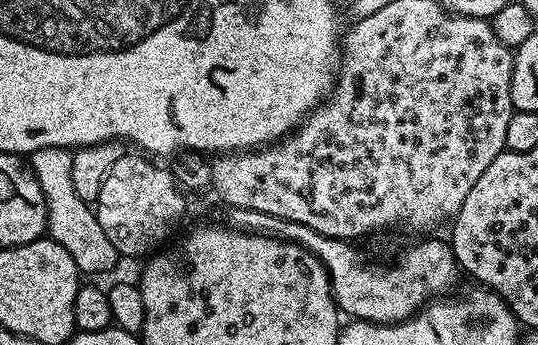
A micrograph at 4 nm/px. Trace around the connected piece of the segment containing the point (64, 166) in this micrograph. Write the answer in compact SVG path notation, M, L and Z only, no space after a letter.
M48 146L44 150L29 153L28 167L34 171L40 190L44 190L46 199L46 232L49 239L55 240L76 262L79 273L110 272L120 262L116 246L97 221L95 209L76 194L72 187L72 158L74 152L68 148Z

